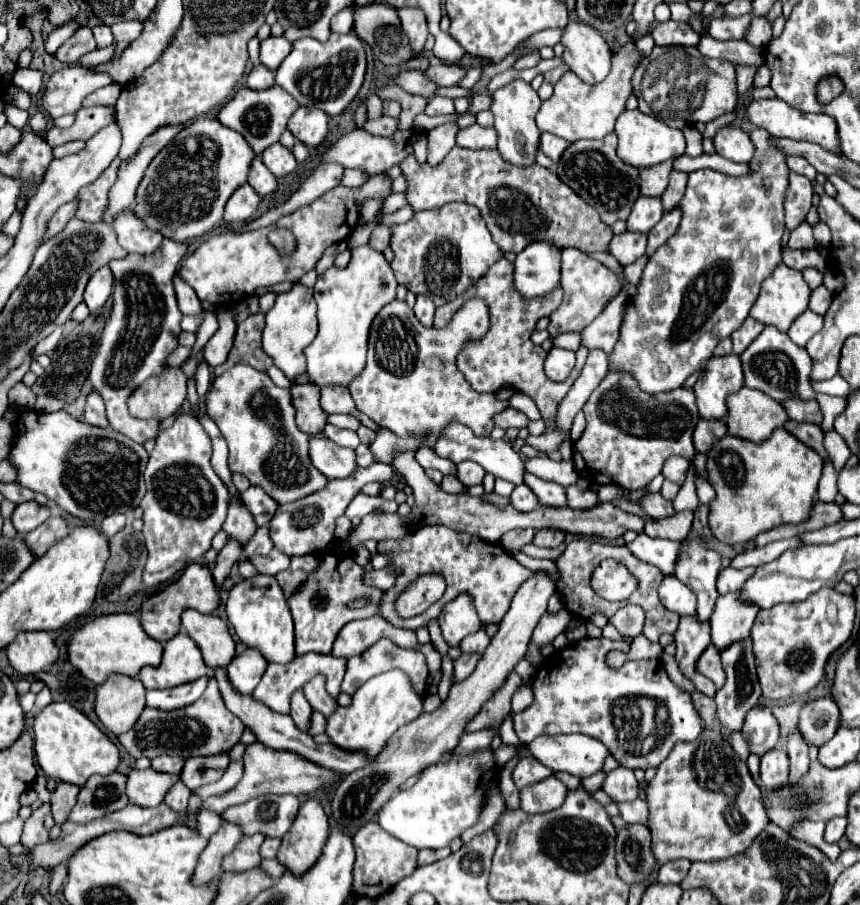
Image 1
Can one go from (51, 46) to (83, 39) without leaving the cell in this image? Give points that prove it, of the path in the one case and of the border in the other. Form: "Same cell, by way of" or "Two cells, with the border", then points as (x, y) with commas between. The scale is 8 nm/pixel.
Two cells, with the border (55, 55), (57, 53), (57, 50), (72, 36), (72, 33), (75, 33), (78, 29), (81, 29), (82, 26)

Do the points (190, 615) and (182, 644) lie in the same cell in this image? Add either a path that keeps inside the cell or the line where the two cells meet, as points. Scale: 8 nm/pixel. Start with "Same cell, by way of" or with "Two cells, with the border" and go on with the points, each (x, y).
Two cells, with the border (182, 629), (194, 641), (196, 641), (198, 647), (201, 649), (202, 657), (205, 661), (205, 664), (208, 667), (210, 667), (212, 671)

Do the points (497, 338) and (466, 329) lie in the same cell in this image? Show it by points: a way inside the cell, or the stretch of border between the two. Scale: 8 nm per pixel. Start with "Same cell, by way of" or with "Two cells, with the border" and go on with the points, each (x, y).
Two cells, with the border (489, 307), (490, 330), (479, 341), (466, 345), (464, 350), (457, 355)

